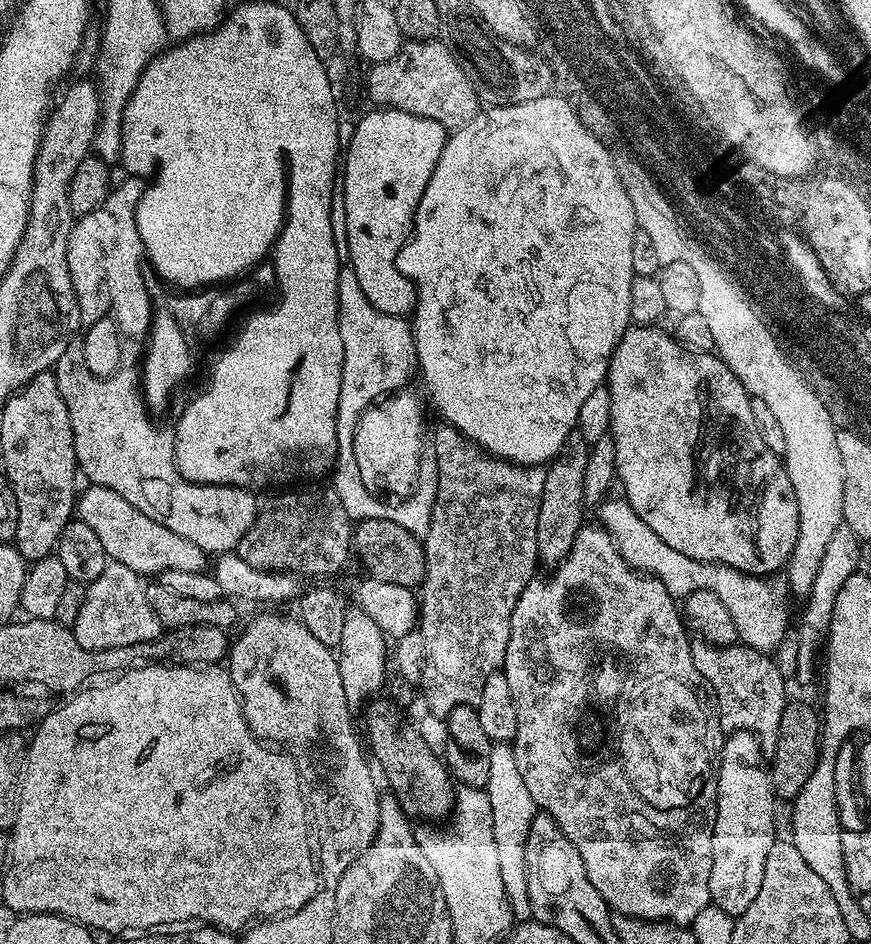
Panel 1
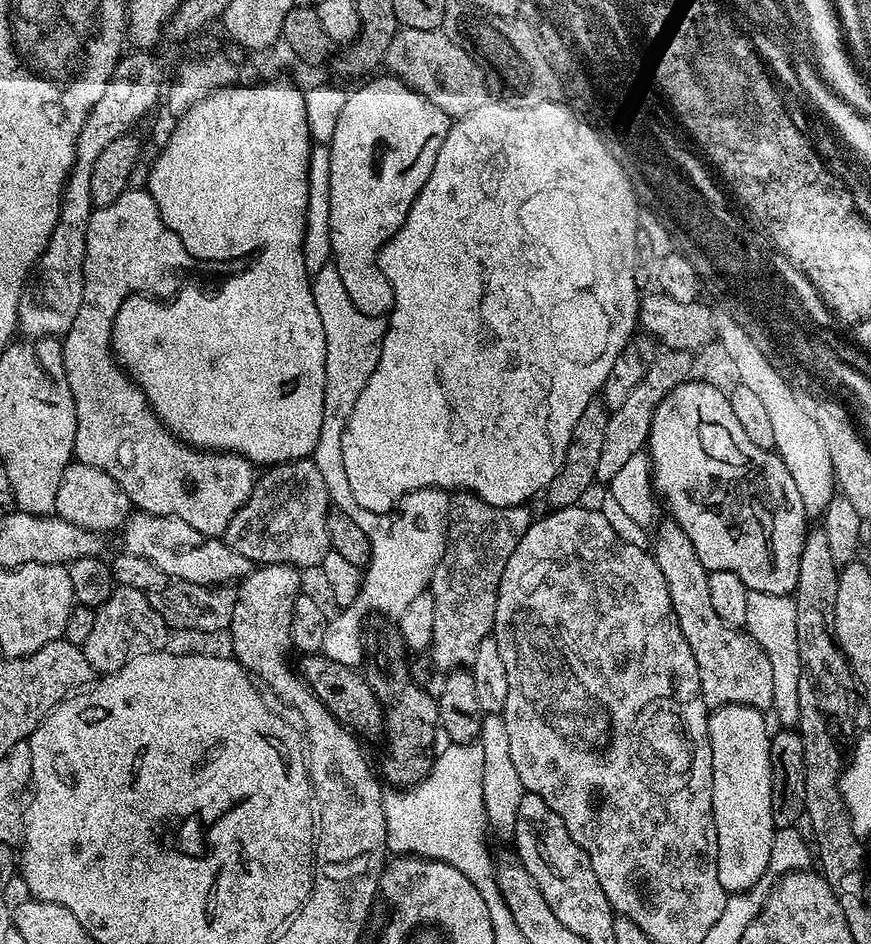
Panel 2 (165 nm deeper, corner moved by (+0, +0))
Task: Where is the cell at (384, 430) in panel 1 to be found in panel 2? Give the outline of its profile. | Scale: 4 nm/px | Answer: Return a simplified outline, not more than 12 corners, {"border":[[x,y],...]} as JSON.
{"border":[[567,103],[453,119],[380,251],[354,502],[519,508],[637,331]]}

